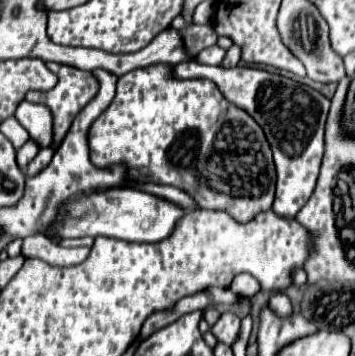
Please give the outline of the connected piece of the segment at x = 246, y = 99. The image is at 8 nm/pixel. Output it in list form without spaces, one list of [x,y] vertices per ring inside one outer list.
[[[188,61],[188,63],[178,63],[174,67],[174,75],[178,79],[206,77],[214,81],[230,103],[242,107],[254,117],[256,123],[260,123],[274,151],[274,163],[278,175],[276,201],[272,211],[280,217],[294,219],[298,211],[306,205],[316,187],[320,161],[324,155],[324,125],[330,109],[330,99],[312,87],[246,65],[212,67],[212,65],[200,65],[198,61],[196,63]]]

